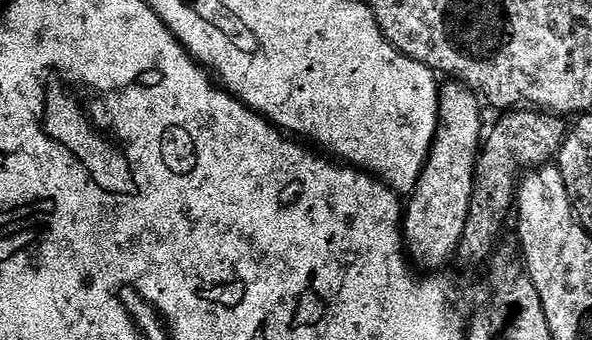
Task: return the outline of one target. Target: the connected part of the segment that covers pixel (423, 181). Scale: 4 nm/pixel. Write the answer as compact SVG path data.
M452 79L440 86L437 133L433 136L433 145L429 148L429 157L417 185L408 194L403 209L405 252L414 266L422 265L425 271L437 271L440 265L452 262L463 237L468 211L471 210L478 154L483 144L481 109L481 98L469 86Z

